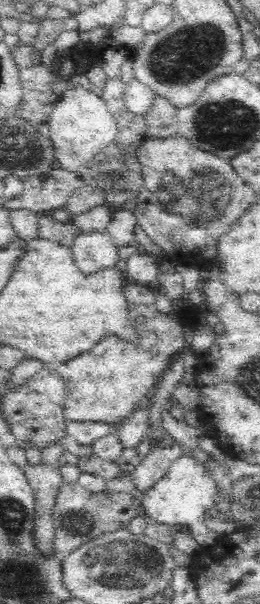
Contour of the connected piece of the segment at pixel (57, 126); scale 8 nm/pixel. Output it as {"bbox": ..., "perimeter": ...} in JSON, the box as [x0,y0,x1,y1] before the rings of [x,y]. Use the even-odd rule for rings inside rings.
{"bbox":[48,84,118,171],"perimeter":[[[80,84],[63,91],[57,102],[52,105],[48,124],[56,156],[61,166],[70,171],[77,171],[88,160],[92,160],[93,156],[114,142],[118,134],[117,122],[110,112],[108,103],[98,91],[86,90]]]}

